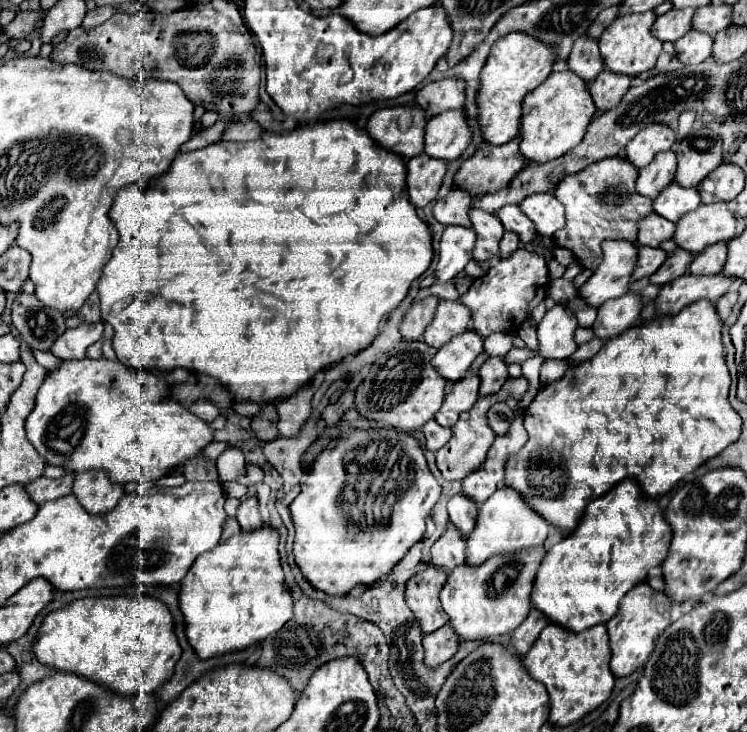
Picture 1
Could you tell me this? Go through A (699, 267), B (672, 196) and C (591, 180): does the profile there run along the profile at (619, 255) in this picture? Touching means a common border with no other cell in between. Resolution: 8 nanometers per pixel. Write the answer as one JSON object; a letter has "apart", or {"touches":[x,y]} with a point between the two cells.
{"A":"apart","B":"apart","C":{"touches":[602,248]}}

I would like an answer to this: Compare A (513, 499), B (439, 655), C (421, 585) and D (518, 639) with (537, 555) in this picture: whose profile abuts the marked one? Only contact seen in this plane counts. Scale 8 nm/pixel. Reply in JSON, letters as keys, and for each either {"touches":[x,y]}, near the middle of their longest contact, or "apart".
{"A":{"touches":[502,553]},"B":{"touches":[454,632]},"C":{"touches":[441,602]},"D":{"touches":[522,621]}}

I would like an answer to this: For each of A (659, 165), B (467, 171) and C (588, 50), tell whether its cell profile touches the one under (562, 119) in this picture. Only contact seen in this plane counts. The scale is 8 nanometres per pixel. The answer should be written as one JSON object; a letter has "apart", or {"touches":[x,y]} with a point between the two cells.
{"A":"apart","B":{"touches":[520,149]},"C":{"touches":[578,75]}}

